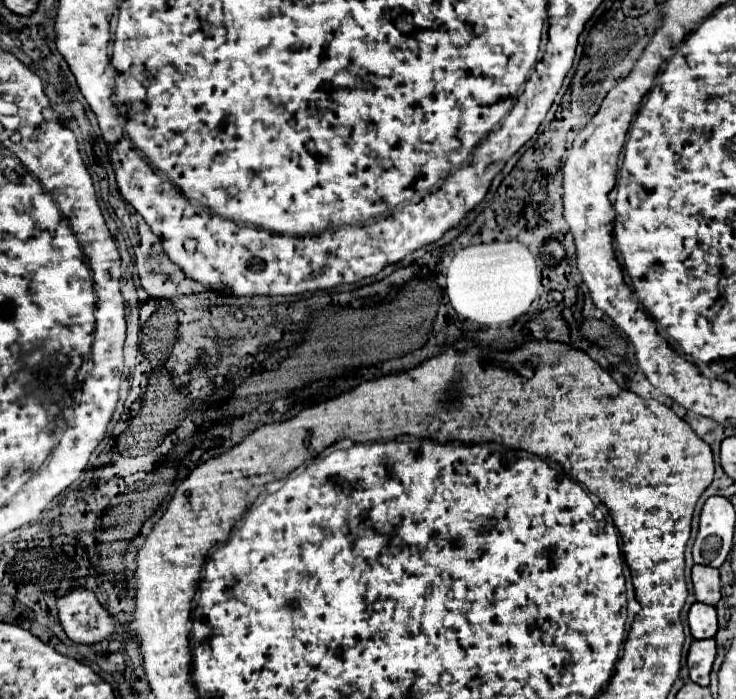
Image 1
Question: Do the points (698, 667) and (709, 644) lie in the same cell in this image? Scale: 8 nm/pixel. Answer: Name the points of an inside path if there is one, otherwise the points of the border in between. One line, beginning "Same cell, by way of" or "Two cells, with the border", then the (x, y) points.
Same cell, by way of (703, 669)

